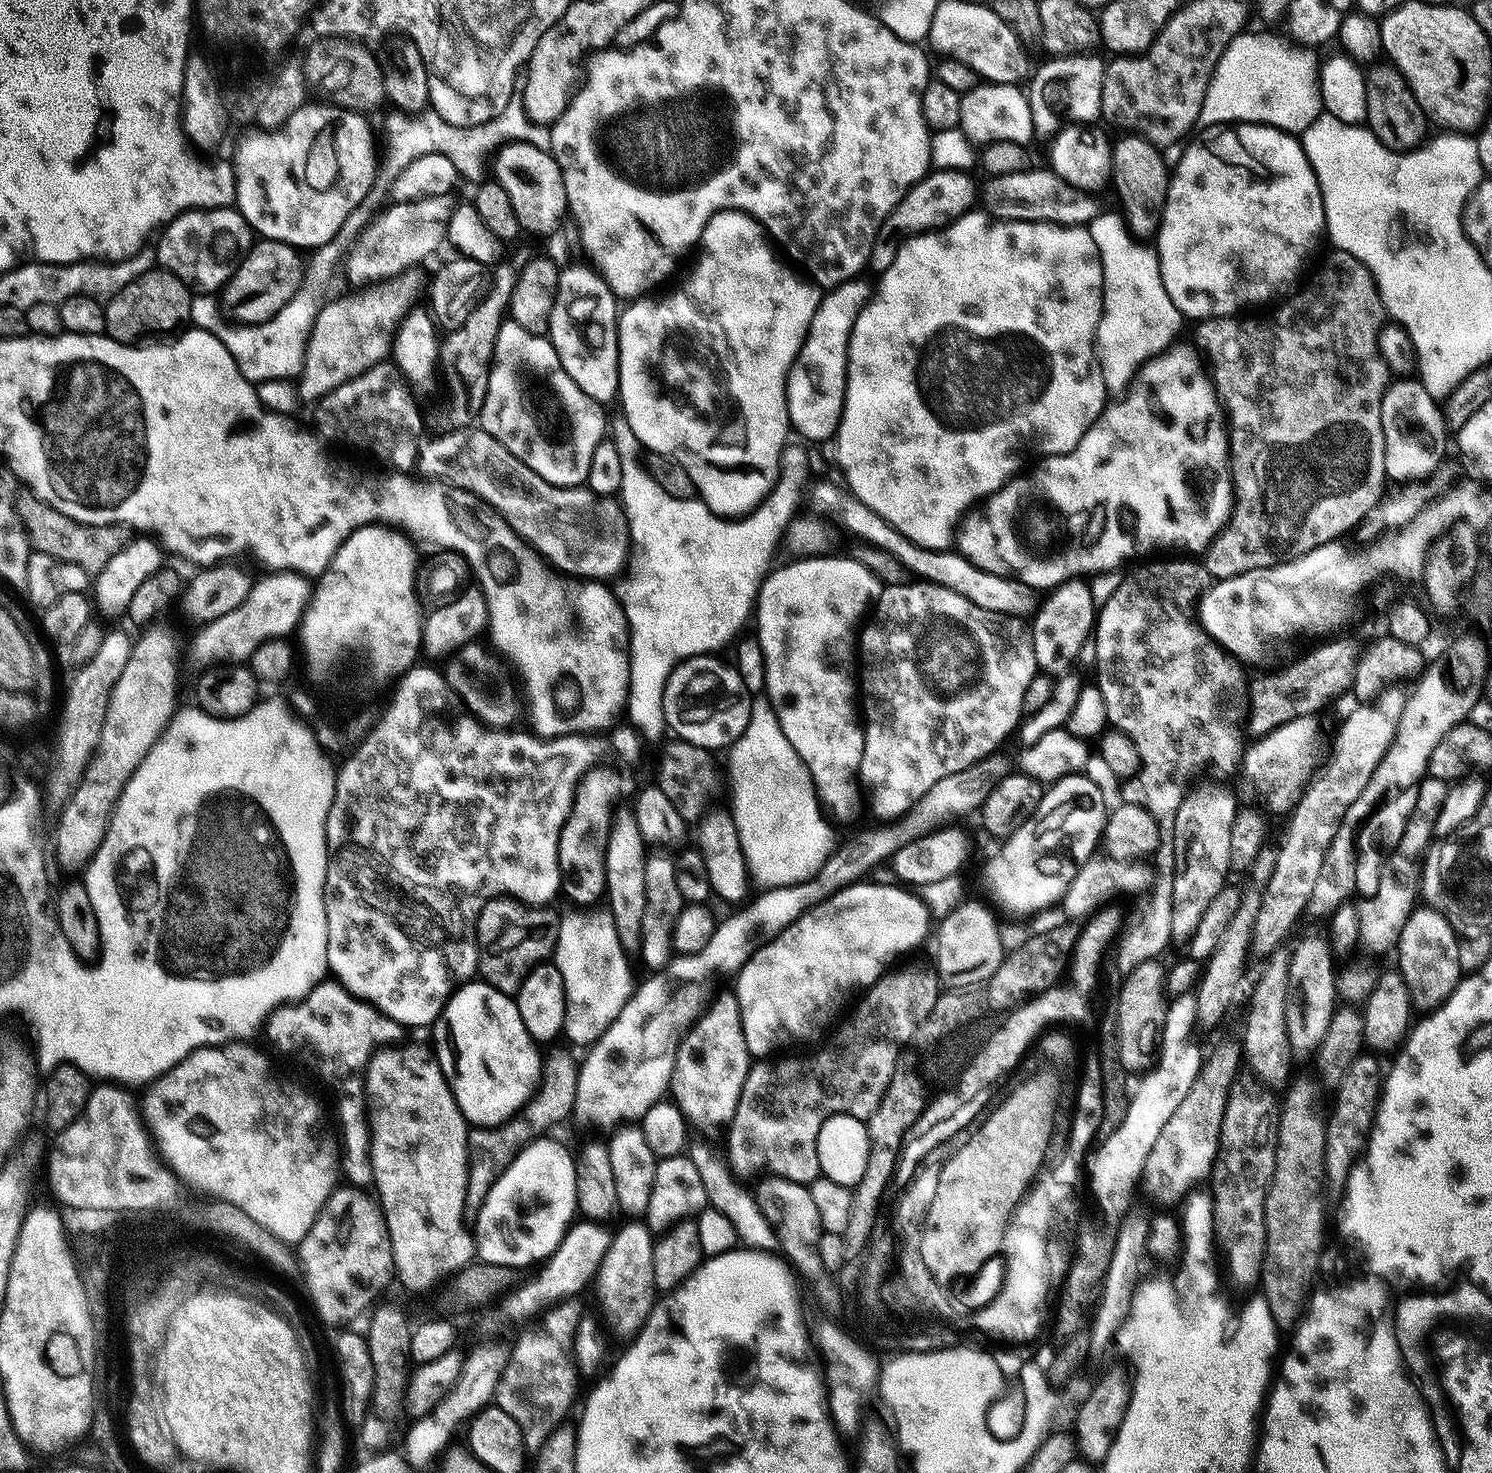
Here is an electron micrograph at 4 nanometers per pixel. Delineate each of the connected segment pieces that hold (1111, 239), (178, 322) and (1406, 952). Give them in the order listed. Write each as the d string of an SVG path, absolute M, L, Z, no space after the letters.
M1101 211L1087 225L1087 230L1094 238L1094 246L1098 246L1104 271L1104 309L1096 327L1096 362L1100 365L1105 389L1109 393L1120 394L1132 383L1132 379L1146 361L1173 343L1175 334L1180 330L1182 317L1170 294L1166 294L1166 286L1160 277L1160 257L1151 247L1143 248L1142 245L1135 244L1128 233L1131 231L1129 225L1125 224L1123 215L1113 212Z
M159 266L153 267L152 271L130 282L130 286L122 286L122 290L118 290L118 294L104 304L105 333L121 342L136 342L139 336L152 335L148 337L156 338L159 332L179 333L189 327L193 299L193 289L173 272Z
M1427 906L1417 907L1408 916L1406 926L1402 926L1398 941L1400 965L1398 971L1408 987L1413 1009L1428 1014L1445 1004L1450 994L1460 983L1460 944L1455 930L1446 922L1442 914Z

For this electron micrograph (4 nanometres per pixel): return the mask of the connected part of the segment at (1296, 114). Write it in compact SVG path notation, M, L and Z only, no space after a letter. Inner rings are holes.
M1241 34L1233 38L1224 49L1224 53L1218 57L1216 67L1211 69L1212 81L1208 84L1208 89L1204 95L1202 102L1202 110L1200 111L1199 123L1204 126L1228 126L1233 122L1243 122L1245 124L1266 124L1270 128L1279 128L1282 132L1289 134L1303 133L1305 128L1308 128L1317 116L1322 112L1322 101L1320 99L1320 81L1318 79L1318 60L1311 56L1311 51L1305 50L1303 47L1295 46L1291 48L1288 44L1283 44L1280 40L1275 40L1272 36L1247 36Z

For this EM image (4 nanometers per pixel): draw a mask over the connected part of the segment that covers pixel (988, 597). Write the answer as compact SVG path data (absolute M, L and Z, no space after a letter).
M909 543L903 553L903 560L905 566L916 575L913 577L929 584L939 584L941 588L954 590L970 602L974 602L974 606L987 612L1003 612L1009 616L1024 618L1037 611L1037 589L1029 588L1027 584L1021 584L1019 580L1013 580L999 572L984 572L970 563L965 556L961 556L959 551L919 548L916 544Z

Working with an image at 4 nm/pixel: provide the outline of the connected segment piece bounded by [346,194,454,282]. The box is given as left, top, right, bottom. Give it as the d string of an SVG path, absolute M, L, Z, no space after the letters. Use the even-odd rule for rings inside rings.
M428 194L424 200L412 200L409 204L396 204L388 214L367 234L363 235L364 245L347 259L348 272L356 280L378 282L383 278L399 275L407 264L424 260L436 247L446 240L448 219L452 217L454 200L441 194Z

